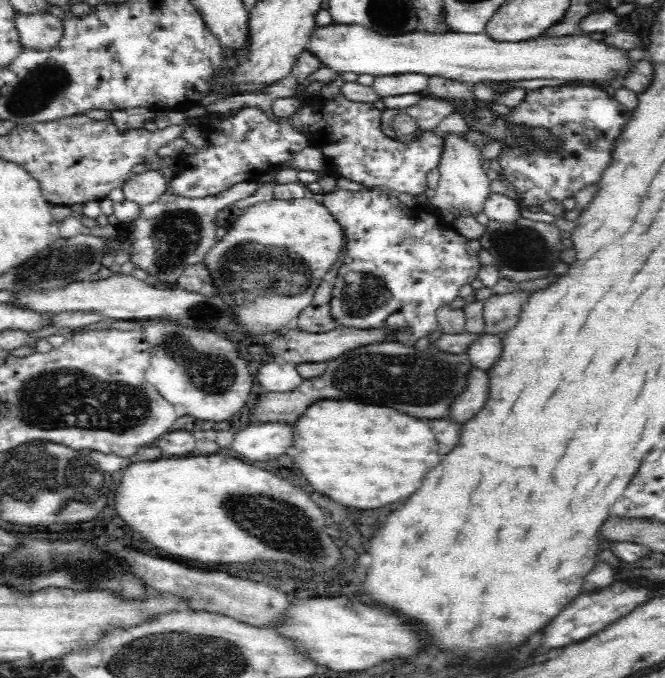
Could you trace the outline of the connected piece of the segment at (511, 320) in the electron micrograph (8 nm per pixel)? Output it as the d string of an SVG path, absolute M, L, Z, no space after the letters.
M538 290L508 291L487 298L484 306L485 334L503 335L519 325L524 305L528 305Z

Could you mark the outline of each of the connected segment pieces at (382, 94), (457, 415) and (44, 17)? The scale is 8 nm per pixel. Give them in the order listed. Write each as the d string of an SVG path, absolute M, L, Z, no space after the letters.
M394 74L374 77L372 90L376 98L383 100L388 96L402 96L403 94L421 94L426 88L426 75Z
M475 368L468 381L468 390L452 406L452 418L458 422L472 420L490 398L491 375L489 371Z
M29 11L26 15L20 12L14 15L13 22L19 34L19 41L24 47L33 50L51 50L52 46L56 46L56 42L60 41L62 34L60 20L48 11Z

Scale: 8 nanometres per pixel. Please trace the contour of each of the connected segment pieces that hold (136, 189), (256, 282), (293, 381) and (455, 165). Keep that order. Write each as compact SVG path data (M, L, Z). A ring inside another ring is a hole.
M147 170L130 177L123 185L125 198L137 202L140 206L149 205L158 200L167 190L167 181L162 173Z
M306 197L272 199L252 205L233 223L234 226L222 240L217 241L204 258L216 278L215 285L220 286L218 296L234 306L239 322L251 332L272 330L272 326L290 326L312 302L317 286L343 252L346 244L343 228L327 206Z
M280 362L266 363L266 366L262 365L258 371L264 393L289 393L298 390L305 379L295 366L284 366Z
M450 135L444 140L445 149L443 160L439 164L439 183L434 197L429 198L427 207L433 206L436 210L452 212L454 216L462 218L476 218L484 214L484 207L491 197L490 178L482 168L482 158L479 149L465 138Z

